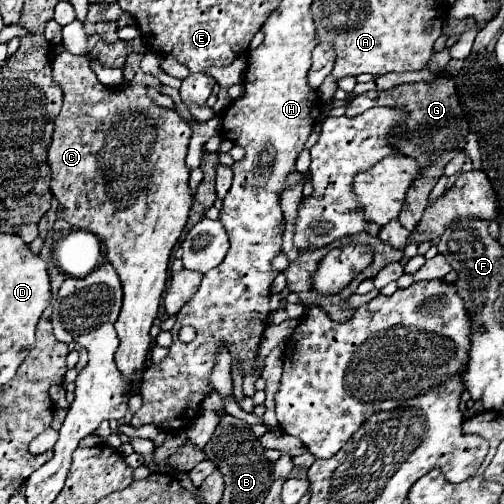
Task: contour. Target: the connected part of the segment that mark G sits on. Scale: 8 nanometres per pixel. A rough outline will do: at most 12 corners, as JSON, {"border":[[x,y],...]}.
{"border":[[450,77],[366,91],[346,115],[386,105],[410,111],[392,145],[424,167],[400,223],[414,231],[446,163],[464,149]]}

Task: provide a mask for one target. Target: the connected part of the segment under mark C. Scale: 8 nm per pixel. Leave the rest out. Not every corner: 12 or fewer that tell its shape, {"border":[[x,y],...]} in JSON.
{"border":[[62,51],[60,215],[122,279],[116,365],[140,391],[192,205],[190,127]]}

